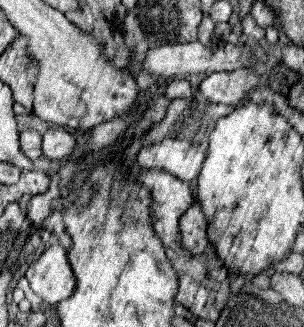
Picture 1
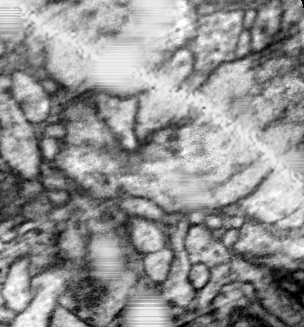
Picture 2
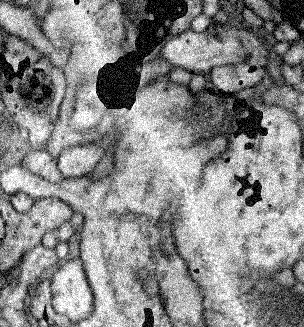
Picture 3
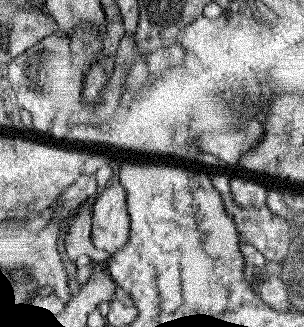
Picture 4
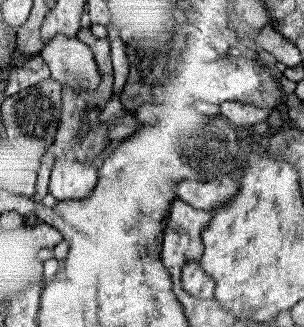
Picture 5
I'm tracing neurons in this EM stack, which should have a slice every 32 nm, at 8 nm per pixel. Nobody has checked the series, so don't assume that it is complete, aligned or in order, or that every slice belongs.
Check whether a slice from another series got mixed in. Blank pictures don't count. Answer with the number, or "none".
none

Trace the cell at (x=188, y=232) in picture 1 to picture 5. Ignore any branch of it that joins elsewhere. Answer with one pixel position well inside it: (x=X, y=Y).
(x=194, y=282)

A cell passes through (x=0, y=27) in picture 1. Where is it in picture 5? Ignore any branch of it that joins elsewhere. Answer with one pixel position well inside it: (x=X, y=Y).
(x=25, y=72)

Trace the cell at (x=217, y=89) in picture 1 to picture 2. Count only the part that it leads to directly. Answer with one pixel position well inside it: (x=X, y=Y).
(x=27, y=89)

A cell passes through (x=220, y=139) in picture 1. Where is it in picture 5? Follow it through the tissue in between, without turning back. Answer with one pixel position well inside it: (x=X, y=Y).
(x=261, y=249)

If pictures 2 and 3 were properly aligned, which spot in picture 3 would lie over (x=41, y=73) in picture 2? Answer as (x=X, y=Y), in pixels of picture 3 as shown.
(x=254, y=93)

